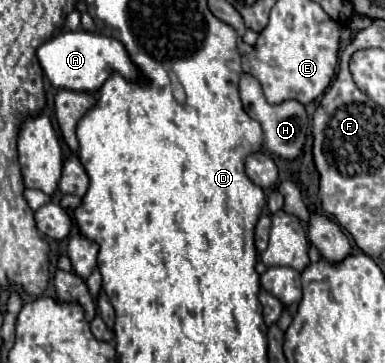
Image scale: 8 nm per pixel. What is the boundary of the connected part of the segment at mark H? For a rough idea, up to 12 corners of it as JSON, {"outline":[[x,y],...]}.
{"outline":[[240,77],[246,113],[262,125],[264,147],[302,157],[310,117],[300,101],[270,105],[260,81]]}

